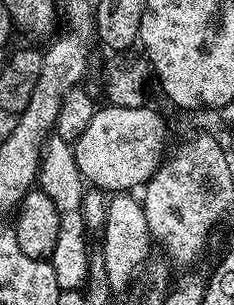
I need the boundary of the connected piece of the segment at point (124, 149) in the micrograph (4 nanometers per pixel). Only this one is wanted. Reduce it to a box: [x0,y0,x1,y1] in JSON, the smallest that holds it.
[72,105,168,193]

